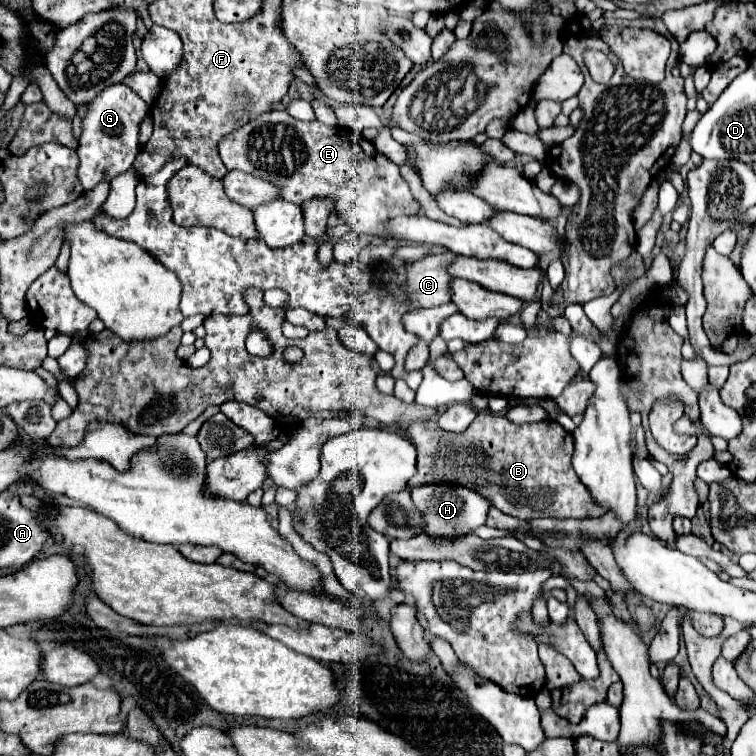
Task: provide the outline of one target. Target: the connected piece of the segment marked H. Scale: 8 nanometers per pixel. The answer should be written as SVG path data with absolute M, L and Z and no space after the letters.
M430 484L412 490L412 500L416 508L422 512L426 522L426 532L434 536L456 536L456 534L470 534L476 526L486 522L486 512L490 502L484 500L474 490L452 486L452 484Z

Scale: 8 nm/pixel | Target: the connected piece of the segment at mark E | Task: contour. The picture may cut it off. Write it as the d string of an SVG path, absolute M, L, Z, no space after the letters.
M268 112L226 136L218 150L228 170L242 170L278 184L282 198L288 202L302 204L318 196L334 198L334 210L342 214L344 222L350 222L358 234L384 230L390 222L388 210L392 204L410 210L406 216L418 214L418 202L412 198L398 166L380 154L366 138L358 136L358 142L354 142L346 128L326 126L318 120L300 122L288 112Z

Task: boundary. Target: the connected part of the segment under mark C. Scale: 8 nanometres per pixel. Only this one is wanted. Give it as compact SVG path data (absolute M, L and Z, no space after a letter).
M454 252L434 254L408 264L408 304L414 308L432 308L450 302L452 276L448 274L448 262L456 258Z

